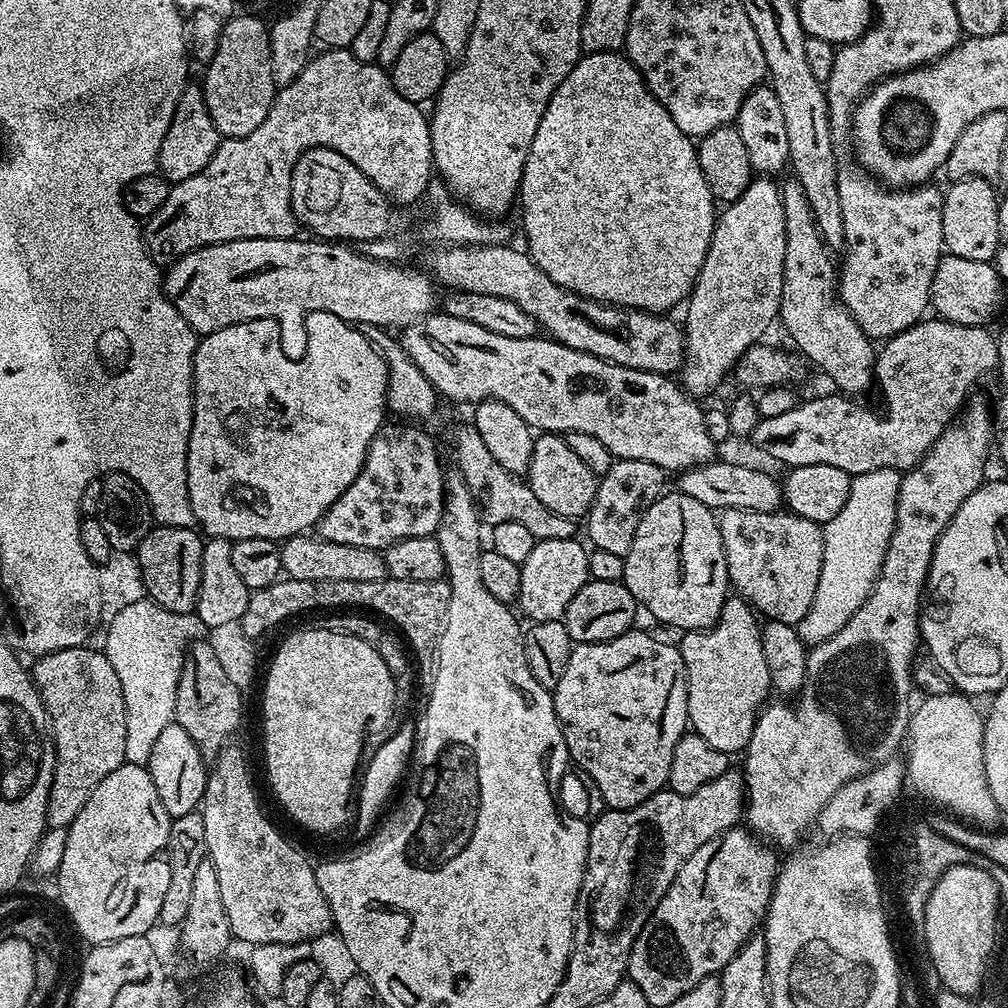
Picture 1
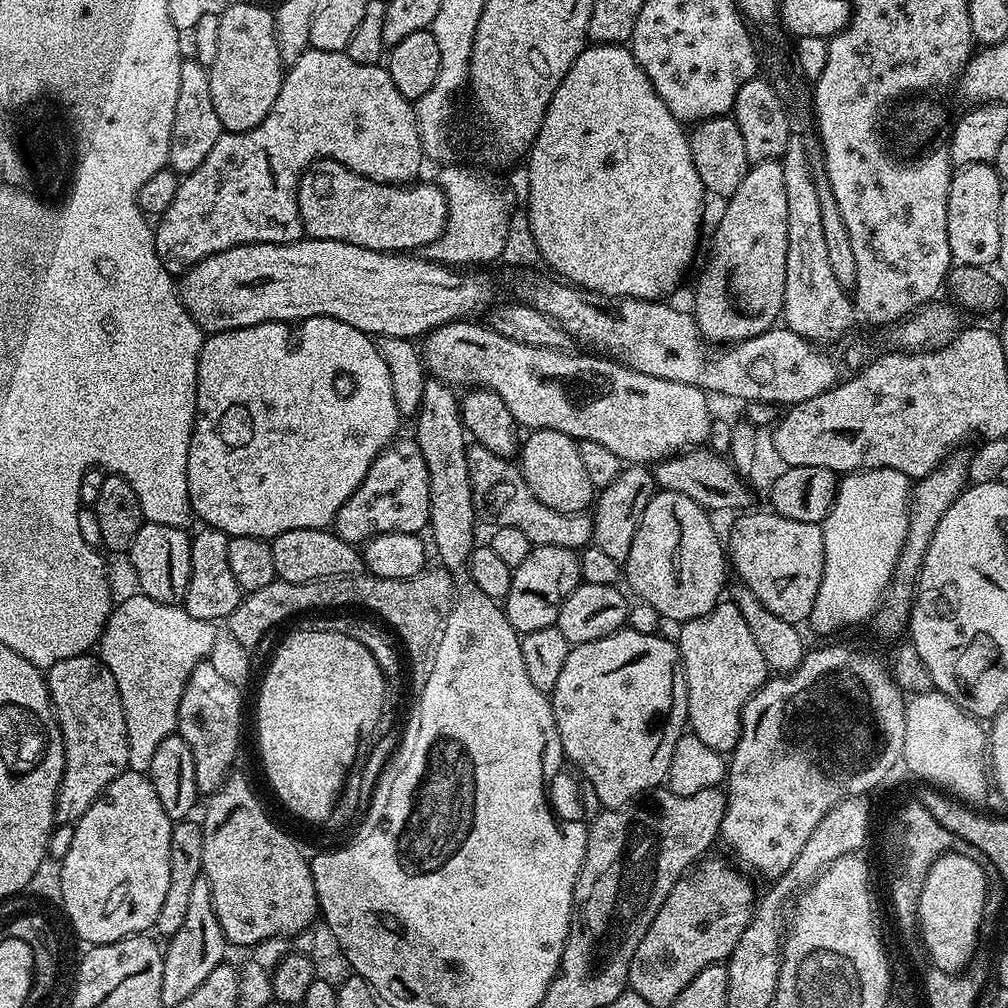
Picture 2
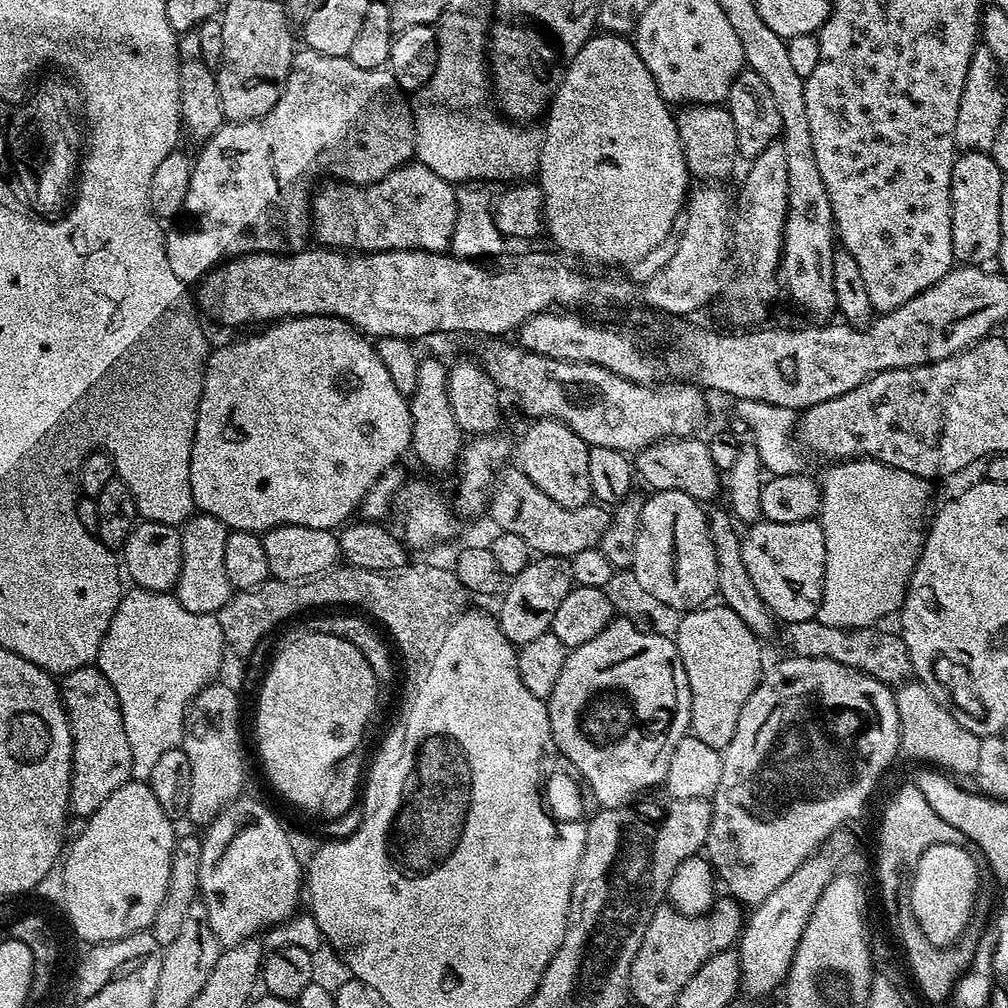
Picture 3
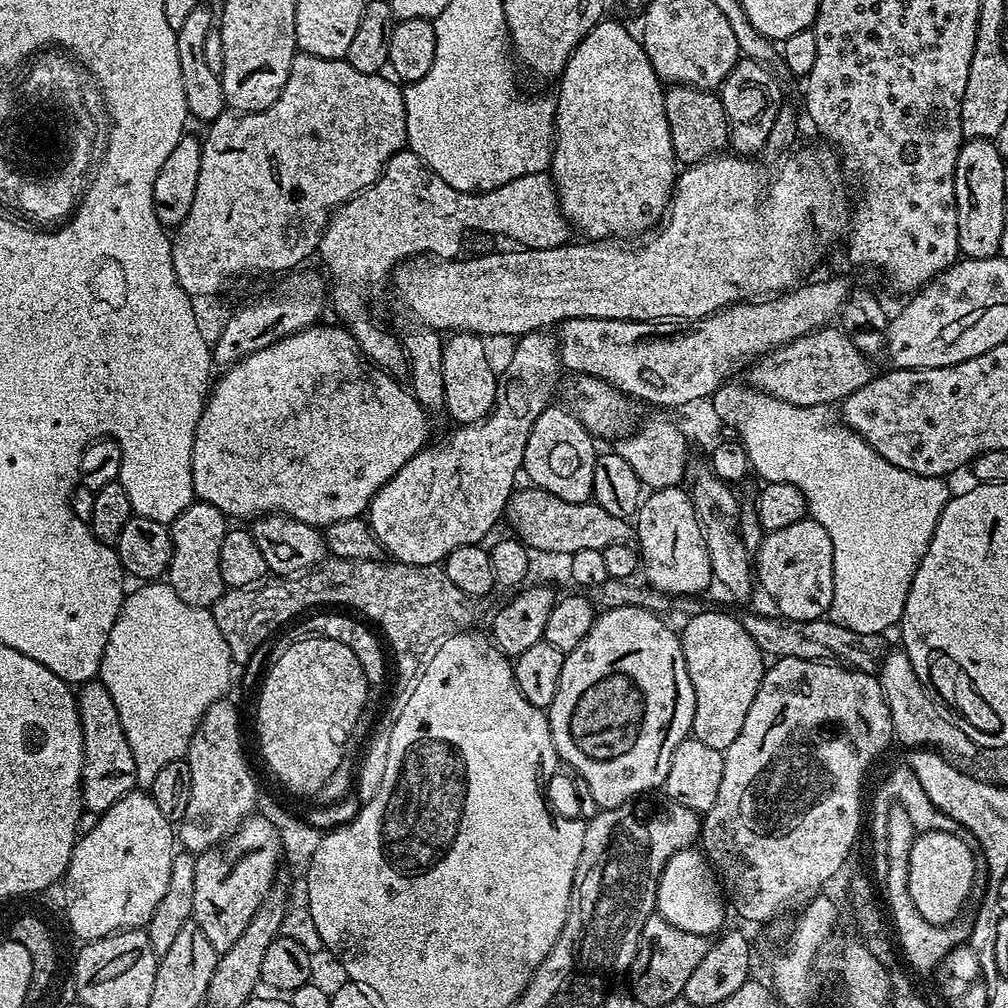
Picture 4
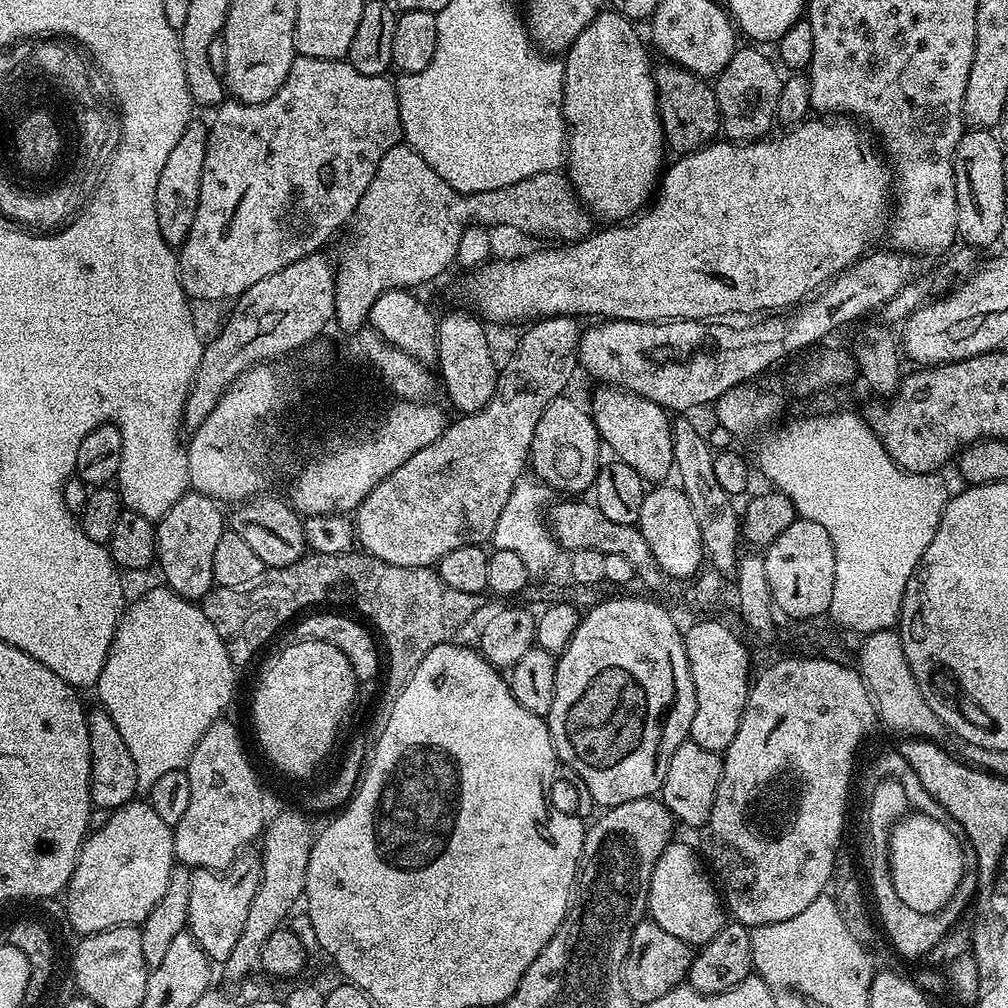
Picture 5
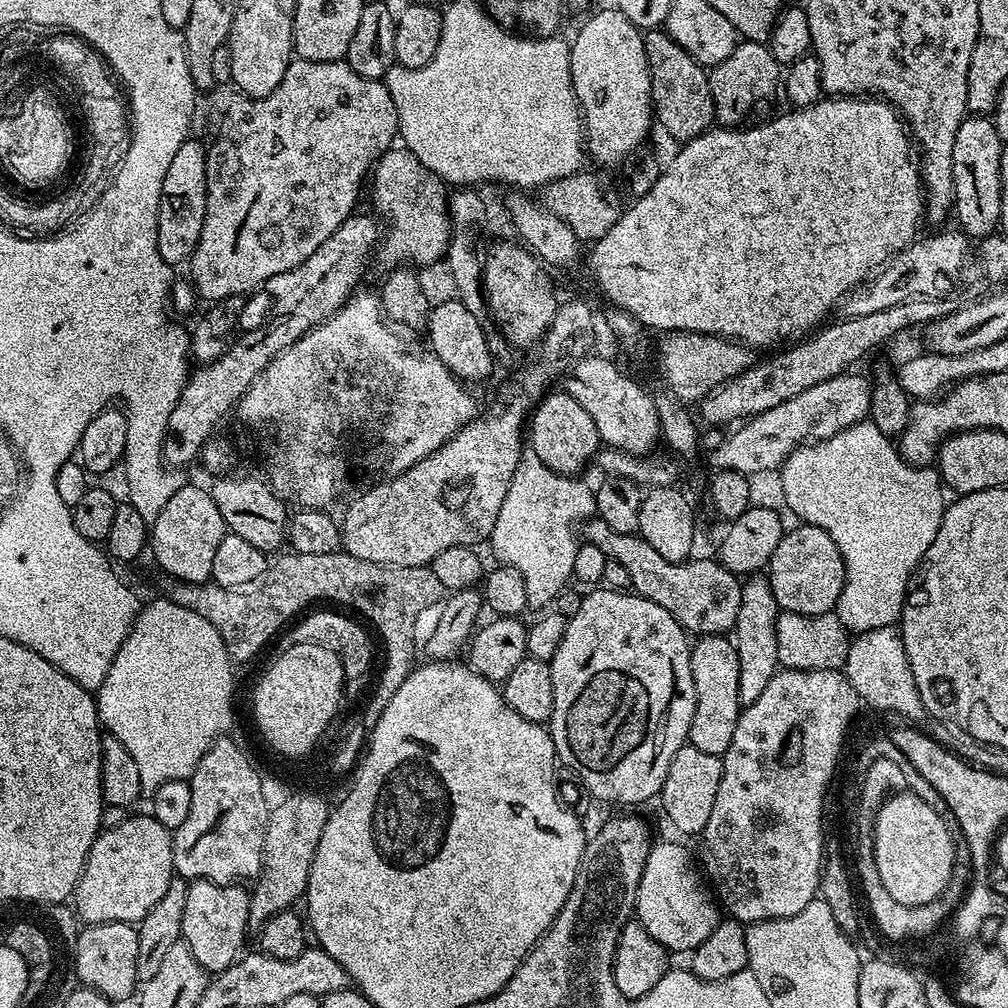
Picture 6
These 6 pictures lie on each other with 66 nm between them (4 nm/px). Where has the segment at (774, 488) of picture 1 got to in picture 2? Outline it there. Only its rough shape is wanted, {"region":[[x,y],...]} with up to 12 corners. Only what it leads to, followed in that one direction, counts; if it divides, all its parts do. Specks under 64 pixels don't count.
{"region":[[707,446],[659,461],[657,489],[712,514],[753,507],[748,480]]}

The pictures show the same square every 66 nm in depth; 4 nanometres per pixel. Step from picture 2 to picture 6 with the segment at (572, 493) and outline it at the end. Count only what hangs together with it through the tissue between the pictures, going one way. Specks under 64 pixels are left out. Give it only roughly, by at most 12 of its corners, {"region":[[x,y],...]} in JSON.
{"region":[[566,390],[530,413],[530,451],[579,477],[601,451],[594,418]]}

